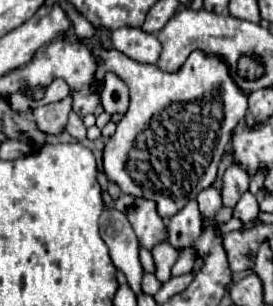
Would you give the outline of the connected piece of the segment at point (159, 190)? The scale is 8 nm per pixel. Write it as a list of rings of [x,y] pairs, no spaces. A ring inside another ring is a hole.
[[[65,36],[65,38],[81,42],[89,50],[93,50],[93,54],[103,60],[105,70],[117,74],[129,86],[131,92],[129,110],[117,122],[117,130],[109,138],[103,150],[103,168],[107,178],[117,182],[121,186],[121,192],[125,194],[155,200],[161,218],[169,220],[189,200],[195,200],[201,190],[209,188],[215,182],[217,166],[225,152],[225,146],[229,144],[229,134],[233,134],[233,130],[245,118],[247,112],[245,92],[235,84],[229,72],[229,64],[221,56],[211,56],[201,50],[193,50],[177,72],[163,72],[155,64],[141,64],[121,54],[119,50],[105,48],[93,40],[75,38],[75,36]]]

